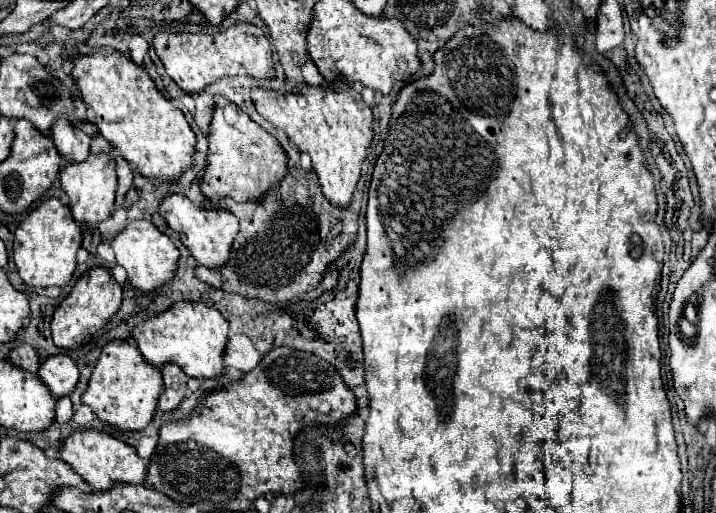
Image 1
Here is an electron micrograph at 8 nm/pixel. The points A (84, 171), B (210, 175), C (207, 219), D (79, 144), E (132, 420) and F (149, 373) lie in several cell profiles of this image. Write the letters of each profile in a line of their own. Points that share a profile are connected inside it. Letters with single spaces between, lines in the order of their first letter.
A
B
C
D
E F

